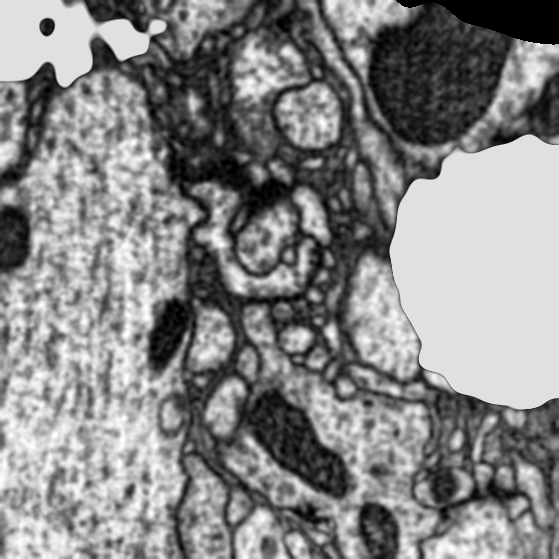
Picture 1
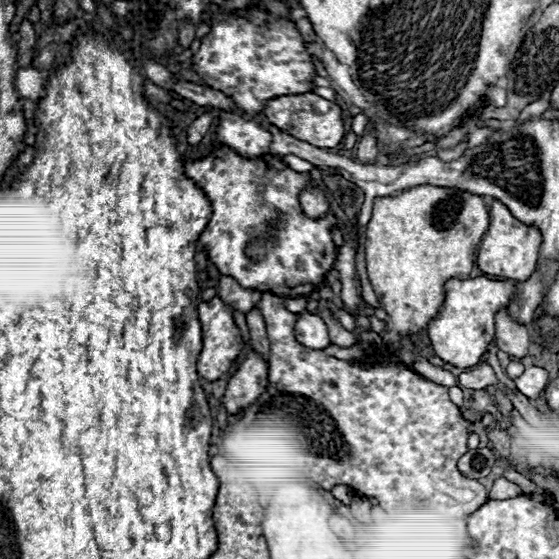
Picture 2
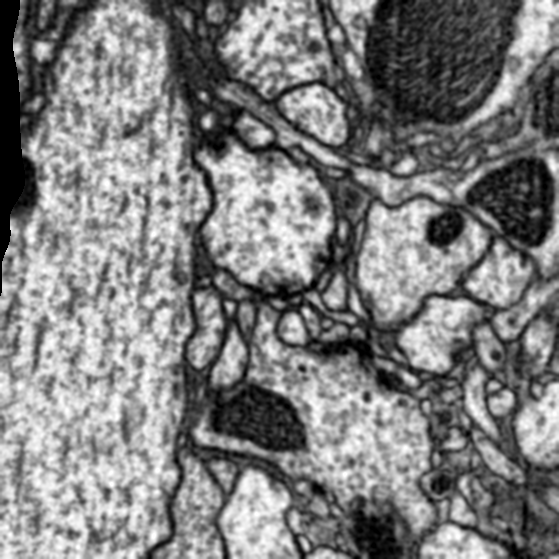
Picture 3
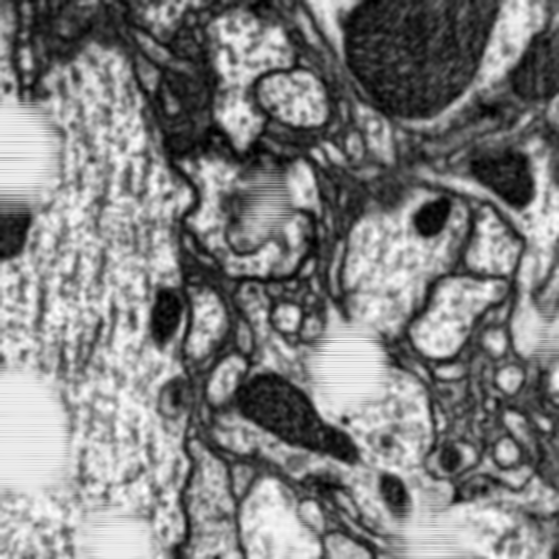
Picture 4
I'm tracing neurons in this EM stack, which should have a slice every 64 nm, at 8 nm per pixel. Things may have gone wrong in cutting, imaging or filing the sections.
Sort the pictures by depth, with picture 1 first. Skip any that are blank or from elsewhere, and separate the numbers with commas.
1, 4, 2, 3

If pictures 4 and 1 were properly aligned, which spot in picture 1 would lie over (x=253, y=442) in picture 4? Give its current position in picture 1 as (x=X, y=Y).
(x=249, y=461)

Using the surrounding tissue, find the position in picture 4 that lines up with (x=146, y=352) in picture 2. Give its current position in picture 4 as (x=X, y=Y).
(x=130, y=330)

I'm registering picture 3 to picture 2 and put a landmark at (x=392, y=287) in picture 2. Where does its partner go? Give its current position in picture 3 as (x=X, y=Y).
(x=374, y=297)

